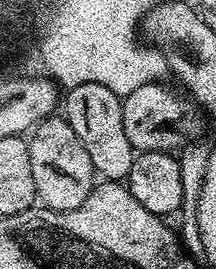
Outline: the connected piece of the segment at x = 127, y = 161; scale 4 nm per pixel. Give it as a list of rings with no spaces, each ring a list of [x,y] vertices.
[[[99,82],[77,84],[63,96],[63,119],[79,134],[79,142],[83,142],[91,157],[94,173],[109,182],[128,181],[135,155],[131,142],[127,142],[127,130],[123,130],[121,101],[122,97],[107,90],[107,86],[99,86]]]

